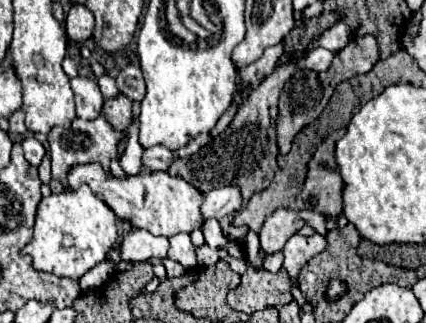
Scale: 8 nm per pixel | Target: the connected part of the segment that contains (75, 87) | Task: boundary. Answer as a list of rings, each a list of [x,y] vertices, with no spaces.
[[[88,77],[70,79],[70,87],[76,95],[76,115],[80,119],[96,119],[102,113],[104,97],[96,81]]]

